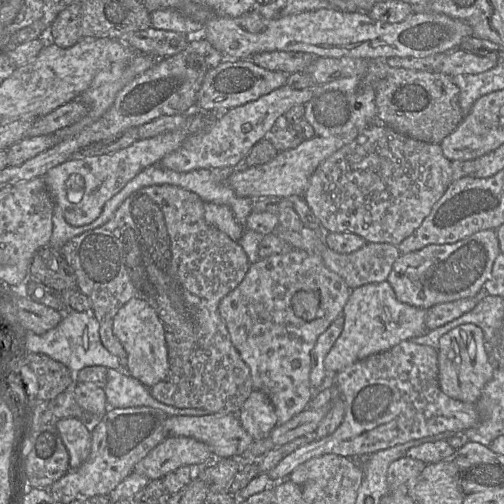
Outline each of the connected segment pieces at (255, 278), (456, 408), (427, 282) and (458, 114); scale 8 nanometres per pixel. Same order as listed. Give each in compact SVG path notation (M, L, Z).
M293 248L289 252L261 258L251 264L242 282L220 301L220 315L228 328L233 345L239 352L243 361L250 368L253 388L268 396L274 406L278 425L287 423L294 416L308 407L309 402L313 397L313 390L310 385L311 352L318 337L328 329L336 318L341 314L343 315L343 310L349 299L350 293L351 289L347 286L345 281L338 274L329 270L320 256L308 253L301 249Z
M404 340L389 350L359 360L339 372L336 386L345 402L345 416L331 435L301 447L267 474L272 482L288 479L301 464L327 454L347 458L376 452L448 431L465 431L479 423L476 403L450 398L440 388L438 350Z
M482 230L456 243L431 244L415 252L401 254L394 262L387 281L400 302L427 309L478 295L491 278L494 261L500 253L496 231Z
M390 68L374 90L378 118L386 126L415 140L441 144L465 117L459 105L459 88L452 76L441 72Z

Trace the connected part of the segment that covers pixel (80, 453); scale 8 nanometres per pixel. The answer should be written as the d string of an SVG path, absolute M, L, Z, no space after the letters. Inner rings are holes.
M64 418L54 423L68 451L70 468L79 467L90 453L91 428L78 418Z

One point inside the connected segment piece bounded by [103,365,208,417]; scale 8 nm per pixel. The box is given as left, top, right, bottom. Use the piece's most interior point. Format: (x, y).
(122, 390)

